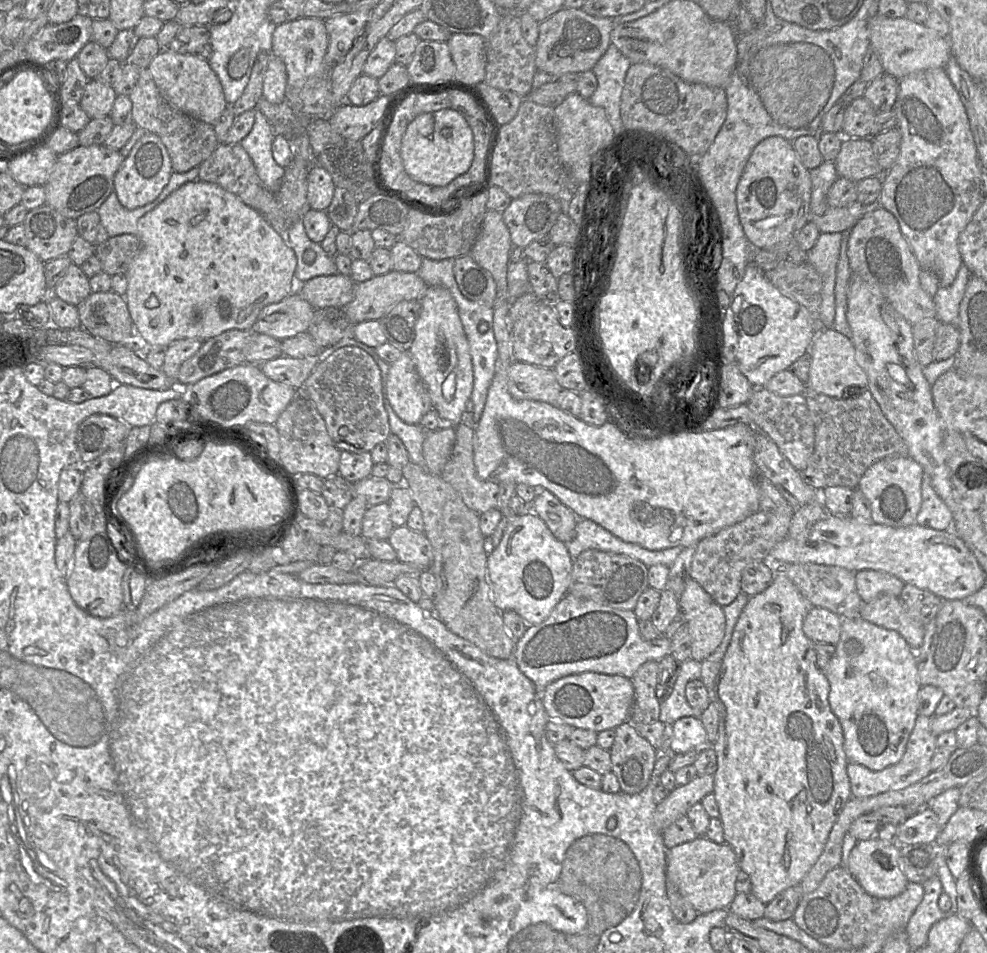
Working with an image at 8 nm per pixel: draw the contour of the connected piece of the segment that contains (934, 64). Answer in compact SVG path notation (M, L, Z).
M876 13L868 21L868 30L870 45L876 48L884 71L898 80L914 72L945 68L952 57L948 36L907 16L890 18Z

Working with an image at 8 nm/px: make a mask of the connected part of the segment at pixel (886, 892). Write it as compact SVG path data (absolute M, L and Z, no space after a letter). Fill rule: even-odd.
M875 836L860 840L851 850L847 869L863 889L875 899L888 899L901 894L909 881L899 865L900 845L893 845Z

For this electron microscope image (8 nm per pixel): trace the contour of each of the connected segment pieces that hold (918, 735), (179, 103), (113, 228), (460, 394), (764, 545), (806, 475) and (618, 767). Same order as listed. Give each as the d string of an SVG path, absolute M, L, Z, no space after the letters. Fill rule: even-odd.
M918 715L900 761L880 771L870 770L861 764L849 762L847 774L851 785L851 797L864 798L887 791L901 790L929 775L932 772L931 759L937 748L936 737L931 730L931 717Z
M161 50L148 66L164 100L174 109L209 124L215 124L228 104L221 83L207 59L197 54Z
M113 190L97 212L100 223L105 227L109 237L121 234L137 235L138 220L157 206L156 200L137 209L128 210L119 202Z
M428 286L419 300L421 310L415 324L415 338L408 350L416 370L427 387L433 409L447 424L456 427L464 419L473 390L473 368L468 340L457 304L450 292L439 286Z
M790 504L770 511L758 509L745 519L725 527L711 534L695 545L695 554L691 563L690 578L698 582L702 588L714 599L716 603L724 607L732 603L741 591L741 577L743 569L752 561L765 560L773 547L787 537L790 522L795 513Z
M869 388L851 391L851 397L835 399L832 408L823 414L823 419L816 428L814 452L805 470L799 471L805 483L824 489L829 486L844 486L850 489L859 487L859 482L866 470L877 461L887 457L909 457L909 448L894 426L883 414L879 404Z
M631 721L615 728L615 740L609 752L621 791L637 794L645 789L659 752L638 733Z

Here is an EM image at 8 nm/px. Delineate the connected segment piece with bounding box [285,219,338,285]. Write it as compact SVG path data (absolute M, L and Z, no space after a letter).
M303 220L294 222L285 234L286 241L297 257L294 279L297 284L324 275L338 273L334 257L328 256L320 243L313 242L307 235Z

